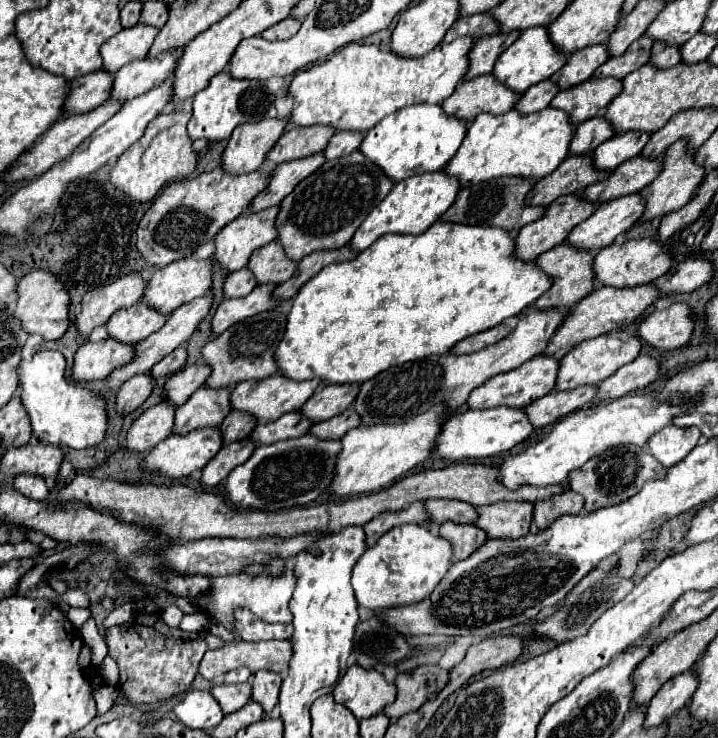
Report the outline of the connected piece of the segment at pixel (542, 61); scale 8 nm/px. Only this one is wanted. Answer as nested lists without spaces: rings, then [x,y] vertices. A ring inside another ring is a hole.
[[[530,27],[500,55],[492,73],[498,81],[512,87],[512,91],[524,93],[528,87],[532,87],[532,85],[552,77],[556,71],[560,71],[560,67],[566,65],[566,59],[568,57],[562,51],[558,51],[554,43],[550,43],[550,35],[548,35],[546,27]]]

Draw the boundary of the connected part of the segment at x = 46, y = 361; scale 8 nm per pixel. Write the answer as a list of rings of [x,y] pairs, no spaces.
[[[38,351],[30,361],[22,361],[20,369],[22,403],[30,415],[34,435],[52,445],[66,445],[70,449],[86,449],[104,441],[108,429],[106,399],[86,387],[74,385],[66,377],[66,359],[60,351]]]

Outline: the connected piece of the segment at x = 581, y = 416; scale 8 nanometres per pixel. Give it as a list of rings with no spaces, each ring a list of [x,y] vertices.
[[[626,395],[614,401],[598,403],[592,407],[578,409],[564,419],[554,423],[554,429],[536,445],[530,445],[518,455],[510,455],[500,467],[498,467],[498,481],[508,487],[516,489],[522,485],[560,485],[568,479],[570,471],[582,467],[590,457],[616,447],[624,443],[632,443],[638,447],[646,447],[648,439],[660,431],[664,425],[668,425],[676,415],[682,415],[686,411],[684,405],[668,405],[660,403],[650,395]]]

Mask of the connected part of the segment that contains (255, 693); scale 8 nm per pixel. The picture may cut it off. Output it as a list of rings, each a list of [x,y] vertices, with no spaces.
[[[256,671],[252,677],[252,699],[262,705],[266,715],[270,715],[270,711],[278,703],[280,685],[282,677],[274,671]]]

